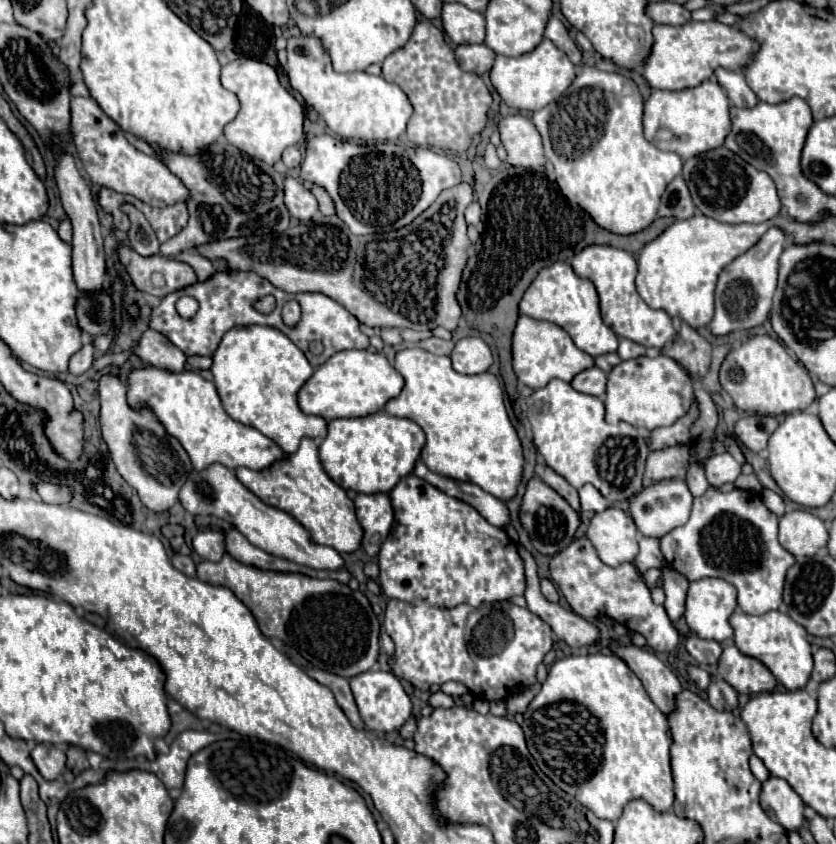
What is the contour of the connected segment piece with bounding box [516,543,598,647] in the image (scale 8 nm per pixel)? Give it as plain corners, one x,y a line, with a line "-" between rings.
516,543
518,553
524,561
524,573
526,573
526,605
528,609
538,615
542,621
546,621
552,631
556,633
558,639
566,641
570,647
586,647
596,643
598,639
598,629
588,623
586,619
582,619
580,615
560,607
558,603
550,603
542,593
540,593
540,585
538,585
538,573
536,573
536,561
534,557
524,549
524,545

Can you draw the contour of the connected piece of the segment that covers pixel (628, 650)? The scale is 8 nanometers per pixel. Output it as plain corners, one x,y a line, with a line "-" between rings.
612,641
610,651
614,651
614,655
618,655
634,671
654,705
668,715
674,709
674,695
682,691
676,675
654,653
636,645
622,647
618,641

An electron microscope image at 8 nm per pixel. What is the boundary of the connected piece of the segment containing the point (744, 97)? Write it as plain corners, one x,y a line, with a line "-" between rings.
718,67
714,71
714,77
724,87
732,105
736,105
736,107
754,107
754,103
758,103
758,97
746,85
746,79
740,71
730,71
730,69

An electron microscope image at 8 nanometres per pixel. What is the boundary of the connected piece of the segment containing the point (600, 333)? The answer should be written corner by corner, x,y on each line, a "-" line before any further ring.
554,263
538,273
538,277
526,289
526,295
520,301
520,313
560,325
572,337
574,345
592,357
614,353
618,349
616,333
606,327
600,317
598,293
594,283
578,277
568,263

